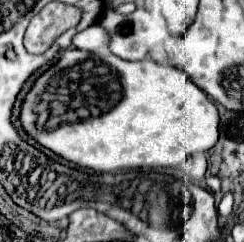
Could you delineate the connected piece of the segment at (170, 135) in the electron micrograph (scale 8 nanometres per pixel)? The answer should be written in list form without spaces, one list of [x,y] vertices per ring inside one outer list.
[[[159,36],[157,46],[153,46],[148,54],[152,57],[157,55],[157,59],[162,57],[162,64],[158,60],[129,62],[109,52],[87,52],[77,48],[61,50],[59,60],[39,74],[27,90],[19,112],[21,128],[35,142],[63,160],[95,172],[115,172],[125,168],[175,168],[189,154],[207,152],[219,138],[217,106],[181,68],[167,63],[165,44],[167,36]]]

